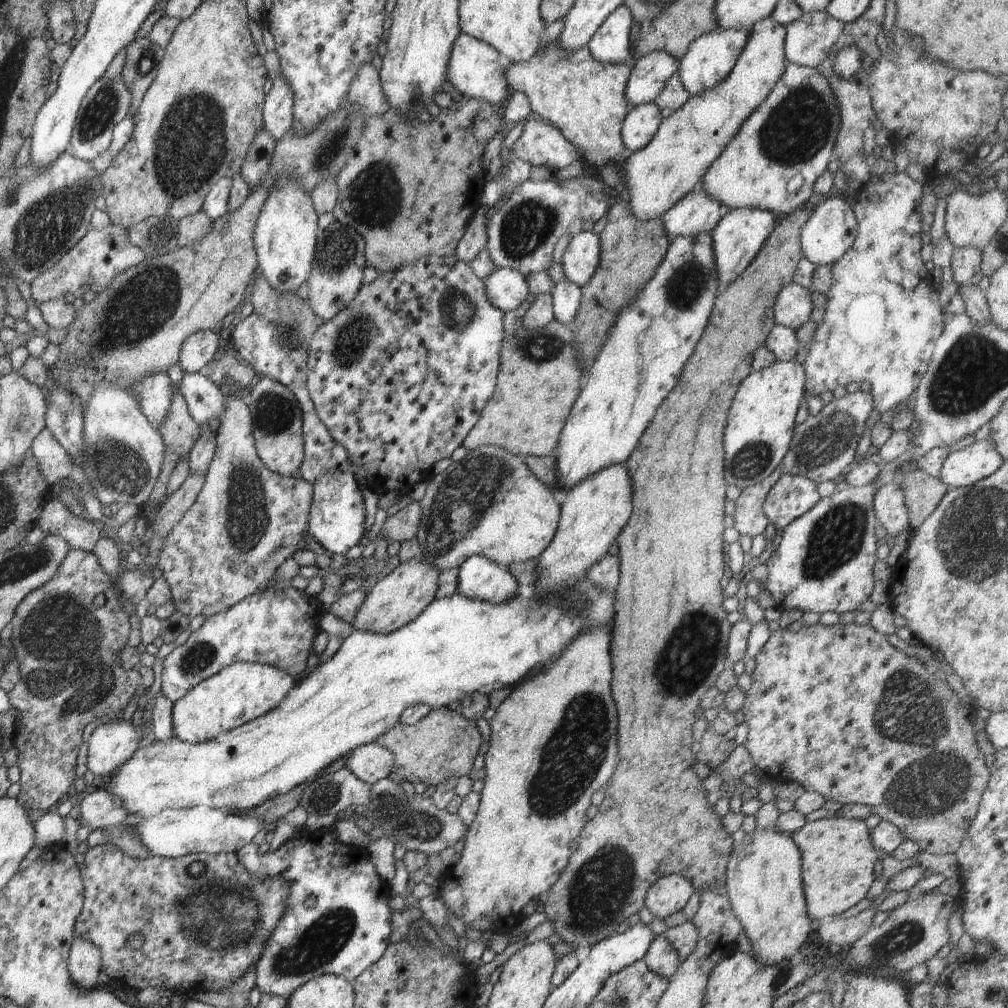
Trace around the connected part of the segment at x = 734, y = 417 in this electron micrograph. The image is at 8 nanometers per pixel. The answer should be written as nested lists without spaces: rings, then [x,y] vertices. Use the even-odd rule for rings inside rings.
[[[796,360],[776,361],[769,367],[752,371],[741,383],[728,411],[728,424],[724,430],[724,472],[726,482],[743,489],[753,487],[768,478],[788,452],[794,434],[794,420],[805,395],[805,376],[802,363]]]

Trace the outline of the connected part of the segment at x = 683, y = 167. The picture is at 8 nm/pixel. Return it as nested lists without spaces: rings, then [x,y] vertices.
[[[771,16],[764,20],[758,21],[750,28],[748,40],[739,54],[736,64],[731,68],[730,74],[714,88],[705,90],[704,92],[690,96],[688,102],[683,104],[674,114],[662,119],[659,129],[656,131],[654,138],[642,149],[633,152],[626,162],[626,191],[625,201],[629,204],[629,212],[633,213],[633,218],[639,221],[649,221],[661,217],[671,206],[674,206],[683,196],[686,196],[690,191],[698,188],[706,169],[720,156],[722,149],[730,142],[735,132],[742,124],[743,120],[770,94],[770,89],[777,83],[778,77],[784,72],[788,60],[785,55],[785,26],[782,26],[778,21],[775,21]]]

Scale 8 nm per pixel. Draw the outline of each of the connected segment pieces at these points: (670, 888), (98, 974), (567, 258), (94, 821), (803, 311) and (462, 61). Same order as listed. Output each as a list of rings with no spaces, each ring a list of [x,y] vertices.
[[[668,874],[650,886],[645,905],[661,923],[667,916],[682,911],[693,892],[694,887],[687,878]]]
[[[75,937],[73,940],[67,967],[77,987],[93,989],[103,980],[100,949],[86,937]]]
[[[592,230],[572,236],[561,262],[567,280],[581,288],[588,284],[598,268],[600,251],[600,237]]]
[[[95,787],[81,795],[81,802],[73,815],[80,827],[96,830],[116,827],[130,814],[108,791]]]
[[[790,283],[779,293],[773,308],[775,324],[797,331],[811,320],[813,302],[810,290],[798,283]]]
[[[458,33],[450,51],[450,58],[446,67],[446,78],[452,86],[459,90],[464,96],[489,102],[490,104],[501,104],[510,96],[510,88],[503,79],[503,72],[507,66],[504,60],[493,46],[483,40],[478,40],[466,33]]]

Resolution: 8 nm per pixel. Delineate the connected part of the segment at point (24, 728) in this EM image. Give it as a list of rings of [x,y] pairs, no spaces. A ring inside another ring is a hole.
[[[70,549],[70,552],[64,557],[64,560],[59,564],[53,577],[47,580],[42,586],[35,588],[29,592],[16,607],[14,616],[10,622],[12,624],[12,644],[14,647],[14,654],[19,662],[20,680],[16,683],[14,688],[8,692],[8,698],[11,706],[21,714],[21,724],[18,730],[14,732],[13,746],[18,750],[19,757],[17,759],[18,768],[20,768],[20,793],[17,795],[18,802],[26,809],[40,810],[40,812],[50,811],[54,804],[60,803],[66,796],[73,791],[72,782],[76,778],[76,758],[79,756],[79,749],[83,741],[86,740],[85,733],[86,726],[92,724],[96,718],[101,718],[102,722],[116,719],[116,714],[119,710],[123,710],[134,691],[142,684],[140,680],[140,673],[137,670],[124,670],[124,667],[119,665],[117,661],[117,653],[124,647],[128,646],[127,638],[131,631],[131,622],[127,612],[122,608],[119,600],[115,597],[115,590],[113,589],[113,580],[105,573],[102,564],[91,552],[84,552],[81,550]],[[104,593],[105,605],[102,607],[94,606],[94,598]]]

